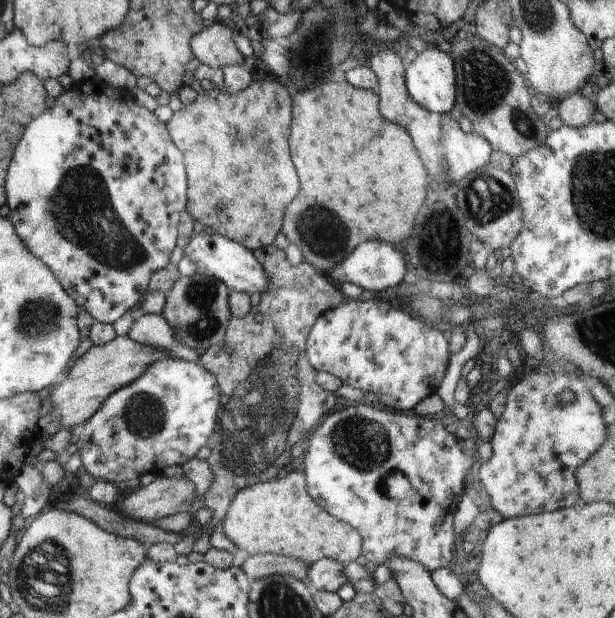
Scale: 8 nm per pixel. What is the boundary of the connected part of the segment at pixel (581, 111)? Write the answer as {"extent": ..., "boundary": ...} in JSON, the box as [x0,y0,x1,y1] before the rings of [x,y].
{"extent":[557,92,596,128],"boundary":[[[580,92],[567,95],[567,98],[559,102],[557,115],[561,118],[563,125],[581,128],[592,124],[596,113],[593,99],[587,99]]]}

